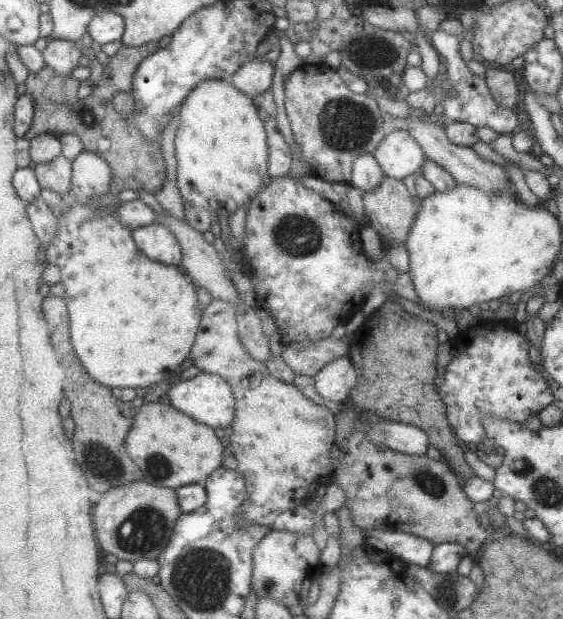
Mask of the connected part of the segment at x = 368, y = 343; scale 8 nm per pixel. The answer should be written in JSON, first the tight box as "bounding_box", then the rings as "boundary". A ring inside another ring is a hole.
{"bounding_box":[348,298,475,480],"boundary":[[[390,298],[373,313],[369,318],[359,326],[357,332],[349,345],[348,358],[352,366],[363,376],[364,380],[369,382],[369,386],[355,386],[350,393],[353,399],[351,402],[356,410],[362,414],[368,414],[374,419],[386,421],[396,421],[411,424],[424,431],[429,436],[429,444],[440,450],[442,459],[447,462],[452,470],[457,473],[462,480],[469,480],[475,476],[475,472],[465,459],[465,450],[459,447],[457,438],[451,432],[448,416],[446,415],[446,406],[440,398],[440,394],[435,386],[437,374],[437,339],[438,326],[432,322],[427,322],[419,316],[414,316],[410,312],[402,309],[398,302]]]}

